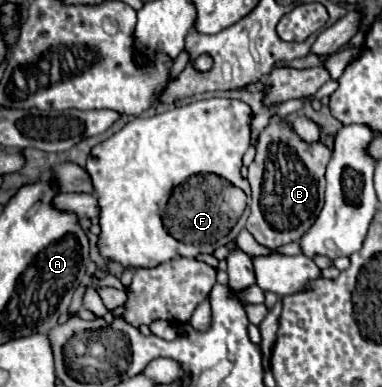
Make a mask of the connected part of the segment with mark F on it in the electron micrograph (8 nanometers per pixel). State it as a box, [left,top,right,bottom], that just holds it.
[85,98,251,268]

